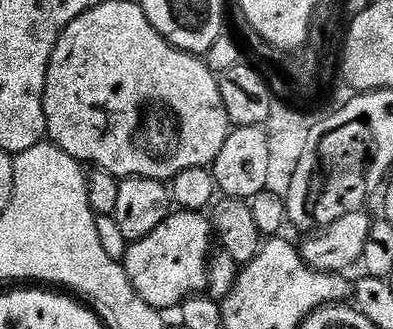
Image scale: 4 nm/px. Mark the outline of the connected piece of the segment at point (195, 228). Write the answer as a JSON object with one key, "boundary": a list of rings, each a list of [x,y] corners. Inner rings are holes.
{"boundary":[[[172,212],[165,221],[157,224],[149,236],[130,243],[122,260],[123,271],[129,276],[137,296],[154,310],[167,312],[170,306],[178,307],[189,298],[202,295],[207,288],[207,263],[213,253],[213,227],[211,219],[203,212]]]}

